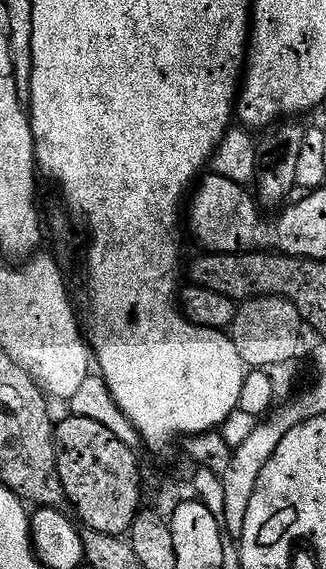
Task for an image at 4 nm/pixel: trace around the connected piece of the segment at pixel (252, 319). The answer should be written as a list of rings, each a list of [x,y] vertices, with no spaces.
[[[257,297],[247,300],[237,310],[230,334],[238,349],[238,357],[242,357],[245,368],[263,369],[268,365],[278,365],[279,362],[290,362],[297,358],[300,327],[302,328],[300,314],[289,299]]]

